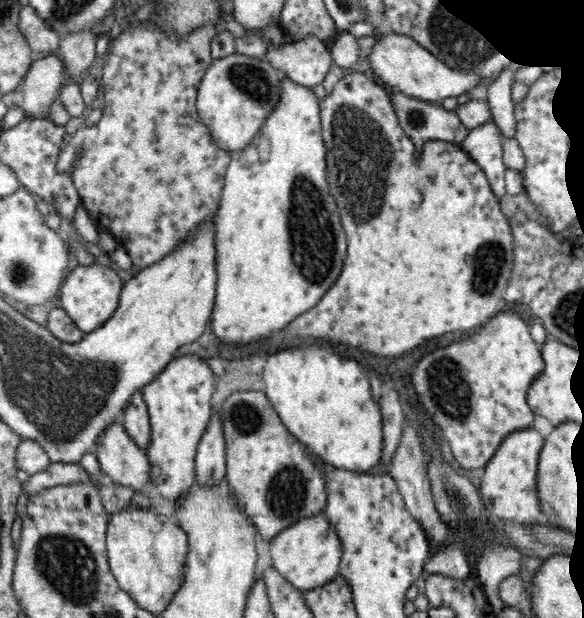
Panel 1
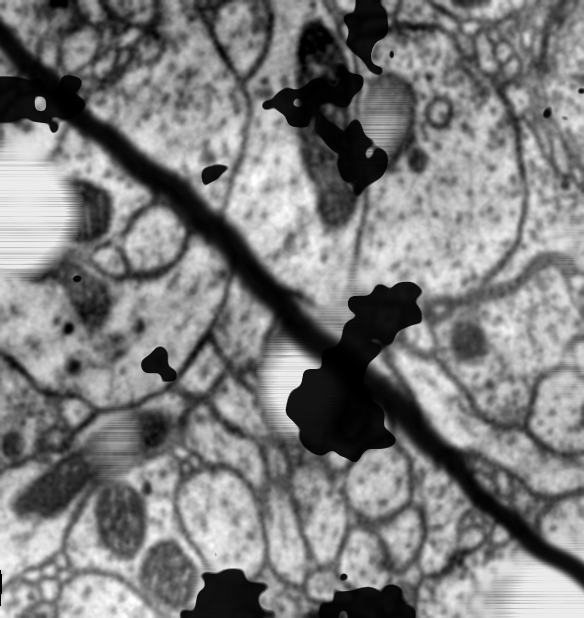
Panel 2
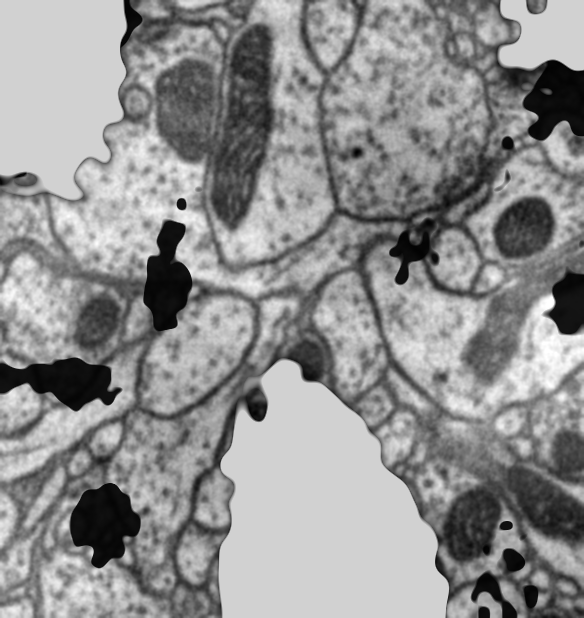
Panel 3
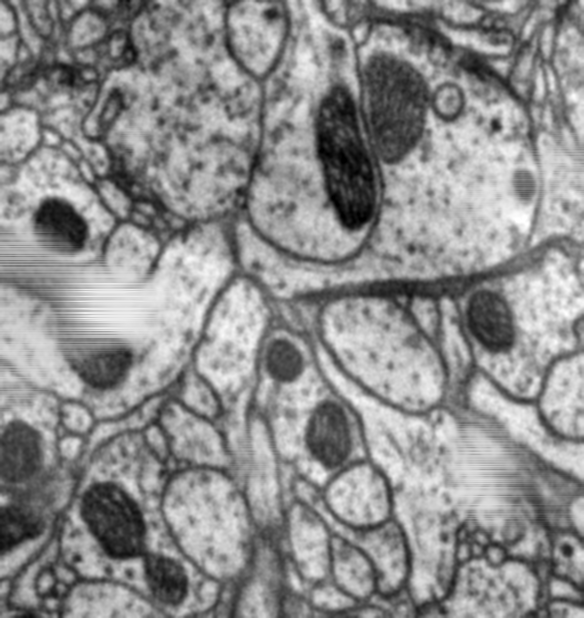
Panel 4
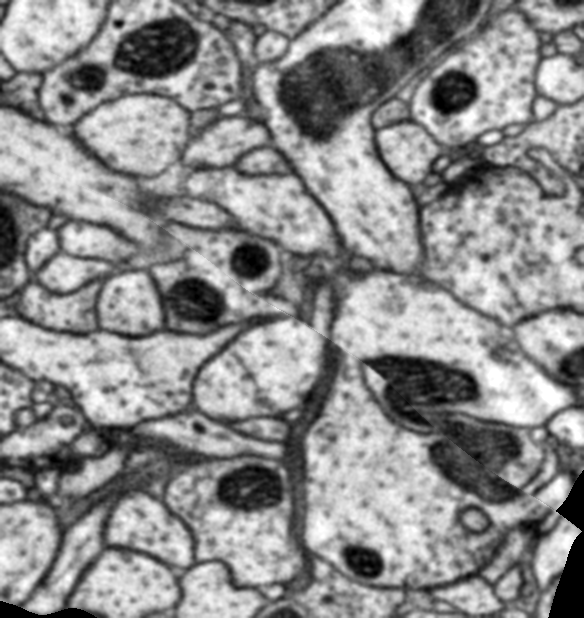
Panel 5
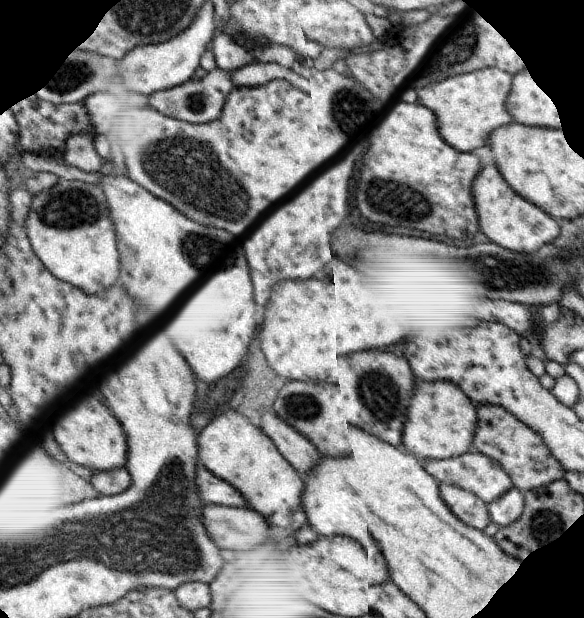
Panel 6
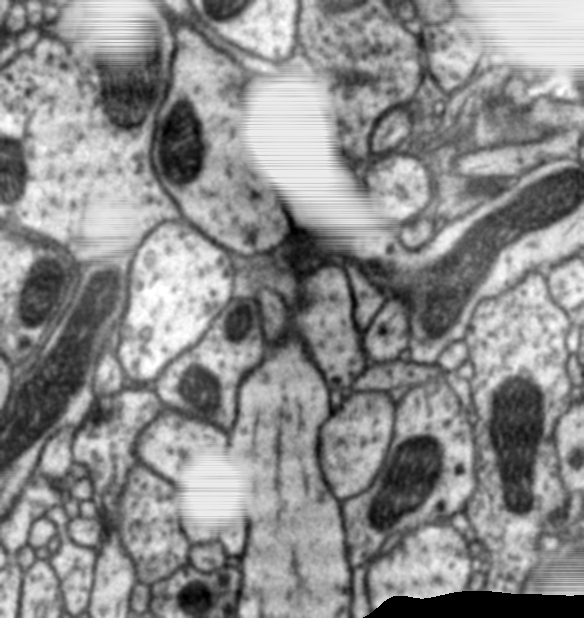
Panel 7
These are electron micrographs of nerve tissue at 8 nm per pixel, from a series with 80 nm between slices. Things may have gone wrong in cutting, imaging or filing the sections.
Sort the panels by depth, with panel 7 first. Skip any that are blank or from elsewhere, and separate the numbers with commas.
7, 6, 1, 5, 4, 3, 2

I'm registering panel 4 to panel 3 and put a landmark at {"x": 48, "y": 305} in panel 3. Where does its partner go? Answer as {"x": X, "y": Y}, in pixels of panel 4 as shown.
{"x": 535, "y": 305}

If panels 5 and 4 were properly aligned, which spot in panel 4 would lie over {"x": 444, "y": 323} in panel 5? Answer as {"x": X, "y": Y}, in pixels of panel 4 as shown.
{"x": 281, "y": 157}

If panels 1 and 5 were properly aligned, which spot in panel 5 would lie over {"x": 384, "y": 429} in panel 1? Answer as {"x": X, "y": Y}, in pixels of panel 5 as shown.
{"x": 230, "y": 416}

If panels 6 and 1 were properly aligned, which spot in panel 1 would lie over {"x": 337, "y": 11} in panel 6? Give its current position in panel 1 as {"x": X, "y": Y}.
{"x": 560, "y": 189}

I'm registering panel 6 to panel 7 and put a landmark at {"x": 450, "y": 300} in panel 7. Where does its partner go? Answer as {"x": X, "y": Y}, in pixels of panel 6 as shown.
{"x": 154, "y": 551}

